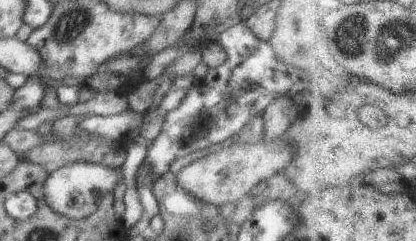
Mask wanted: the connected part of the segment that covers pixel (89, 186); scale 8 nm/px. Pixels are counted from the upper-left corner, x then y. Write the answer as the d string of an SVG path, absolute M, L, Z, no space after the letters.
M72 163L58 171L55 170L47 177L43 186L43 195L54 212L72 220L80 220L95 213L100 201L111 192L113 193L116 186L124 184L122 178L120 167L111 169L94 163Z

